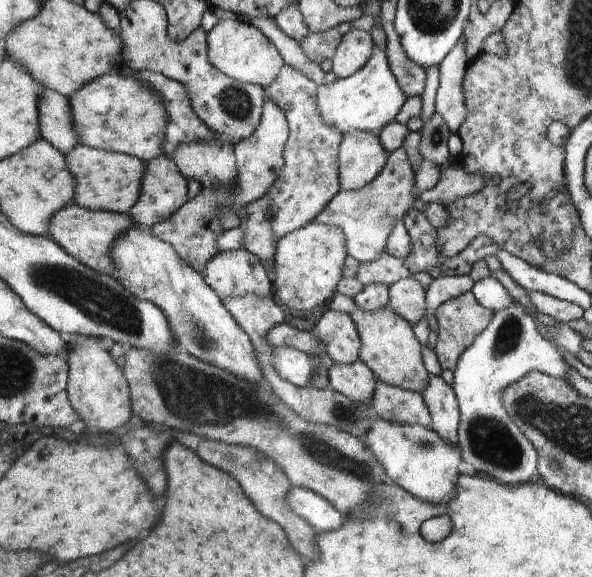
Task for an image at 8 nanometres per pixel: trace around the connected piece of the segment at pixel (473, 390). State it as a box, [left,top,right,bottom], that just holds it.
[452,301,575,484]

